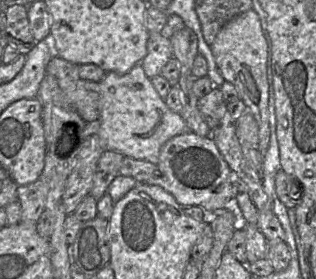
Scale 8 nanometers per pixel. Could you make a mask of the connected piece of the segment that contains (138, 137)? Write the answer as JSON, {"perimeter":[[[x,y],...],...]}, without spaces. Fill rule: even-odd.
{"perimeter":[[[142,64],[135,65],[126,74],[106,72],[100,84],[100,113],[99,128],[96,134],[101,140],[104,150],[115,151],[125,157],[145,160],[157,165],[159,152],[164,143],[171,138],[186,133],[189,130],[186,122],[179,113],[171,111],[157,93],[143,70]]]}

